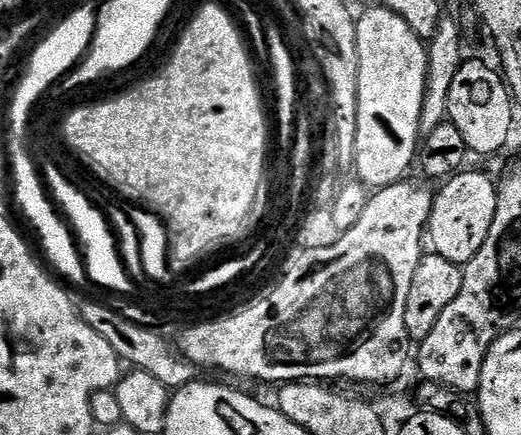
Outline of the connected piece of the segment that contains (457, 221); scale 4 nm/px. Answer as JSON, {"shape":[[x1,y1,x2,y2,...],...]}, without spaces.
{"shape":[[462,169,444,183,440,191,436,191,433,200,433,211,427,223,427,242,432,253,443,256,443,260,451,260,456,266,464,267,483,248,483,240,487,240,487,232,491,232,491,224,495,220,497,207,496,181,492,182,485,174,477,170]]}

